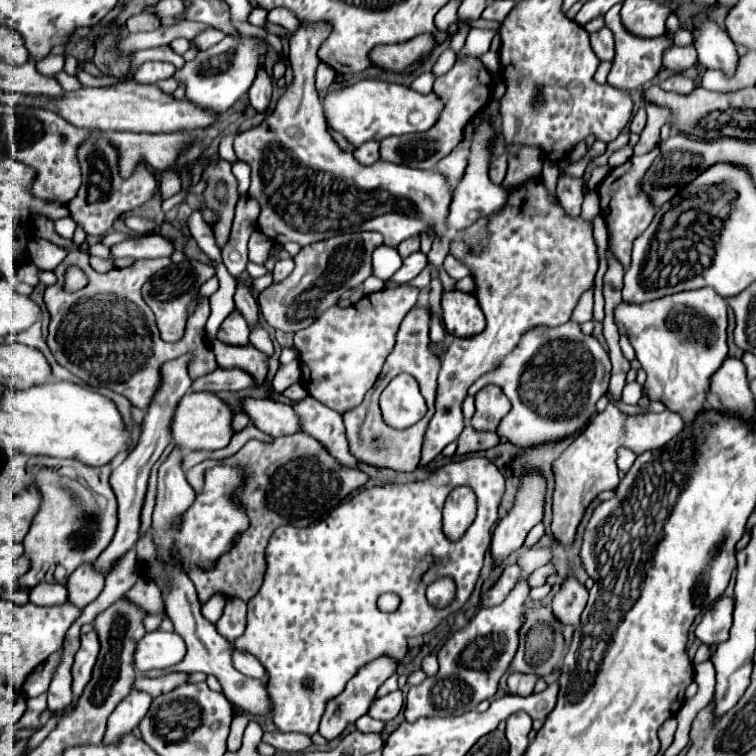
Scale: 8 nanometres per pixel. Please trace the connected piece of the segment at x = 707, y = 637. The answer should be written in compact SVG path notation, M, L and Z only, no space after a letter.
M720 596L714 606L702 616L702 622L696 626L696 638L704 644L718 644L728 640L728 630L732 626L734 598Z

